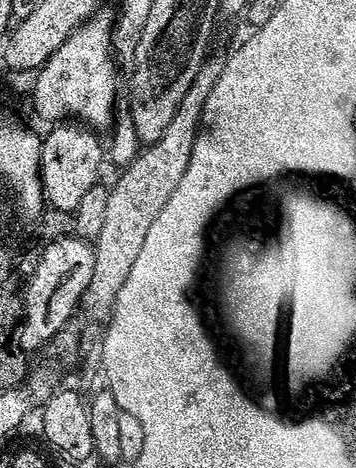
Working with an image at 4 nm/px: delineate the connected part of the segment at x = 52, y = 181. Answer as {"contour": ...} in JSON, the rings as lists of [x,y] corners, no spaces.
{"contour":[[[59,122],[48,136],[44,135],[39,150],[39,178],[43,181],[43,198],[48,205],[51,204],[59,214],[74,213],[75,207],[81,202],[81,197],[88,192],[89,186],[100,183],[99,171],[105,164],[105,148],[99,145],[99,140],[90,127],[79,122]]]}

